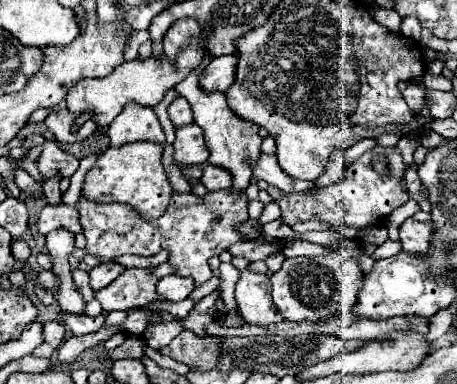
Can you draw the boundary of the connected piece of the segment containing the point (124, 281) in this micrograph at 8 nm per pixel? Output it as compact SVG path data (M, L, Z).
M132 267L126 269L116 283L104 287L94 297L100 301L104 311L130 311L134 307L146 307L154 301L164 301L156 293L156 283L160 279L152 273L152 269Z

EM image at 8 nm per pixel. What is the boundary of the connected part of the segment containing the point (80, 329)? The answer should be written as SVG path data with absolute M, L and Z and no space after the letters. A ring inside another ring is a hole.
M100 314L98 316L82 315L82 317L74 317L74 315L64 315L64 325L74 333L74 335L84 335L84 333L92 333L98 331L104 323L105 316Z

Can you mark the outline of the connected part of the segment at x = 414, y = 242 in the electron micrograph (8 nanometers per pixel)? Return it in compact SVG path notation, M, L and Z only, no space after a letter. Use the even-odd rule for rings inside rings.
M406 219L400 225L400 243L408 253L424 253L430 247L434 235L432 223L420 223L416 219Z

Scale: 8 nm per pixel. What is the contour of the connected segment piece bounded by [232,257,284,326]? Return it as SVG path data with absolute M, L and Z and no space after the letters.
M232 257L232 265L240 271L240 279L236 283L236 301L244 321L252 325L268 326L283 320L270 295L268 275L248 271L250 261L244 257Z

